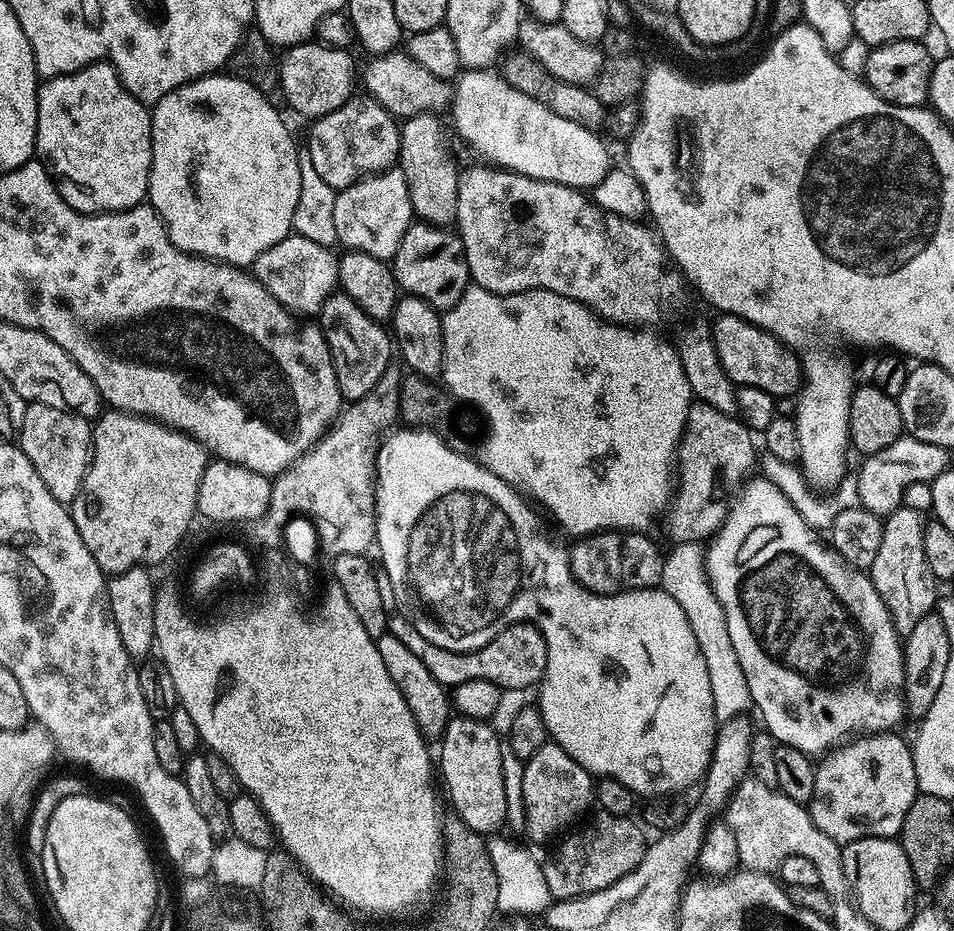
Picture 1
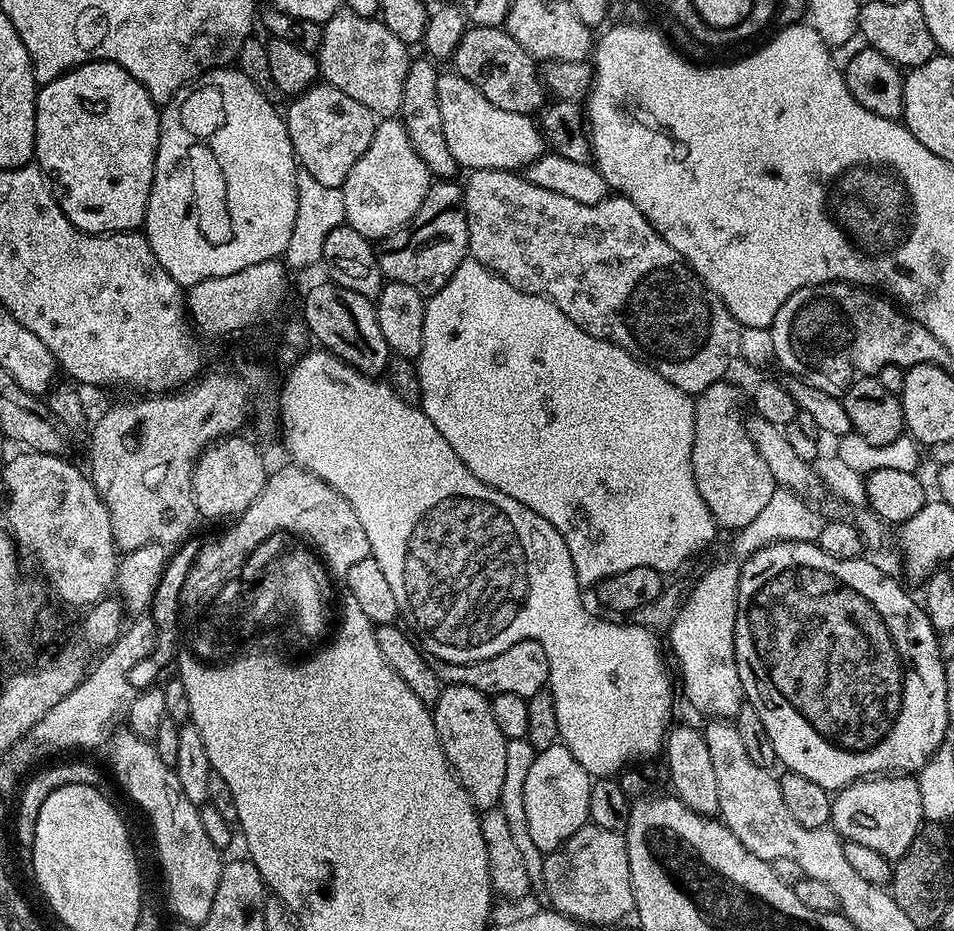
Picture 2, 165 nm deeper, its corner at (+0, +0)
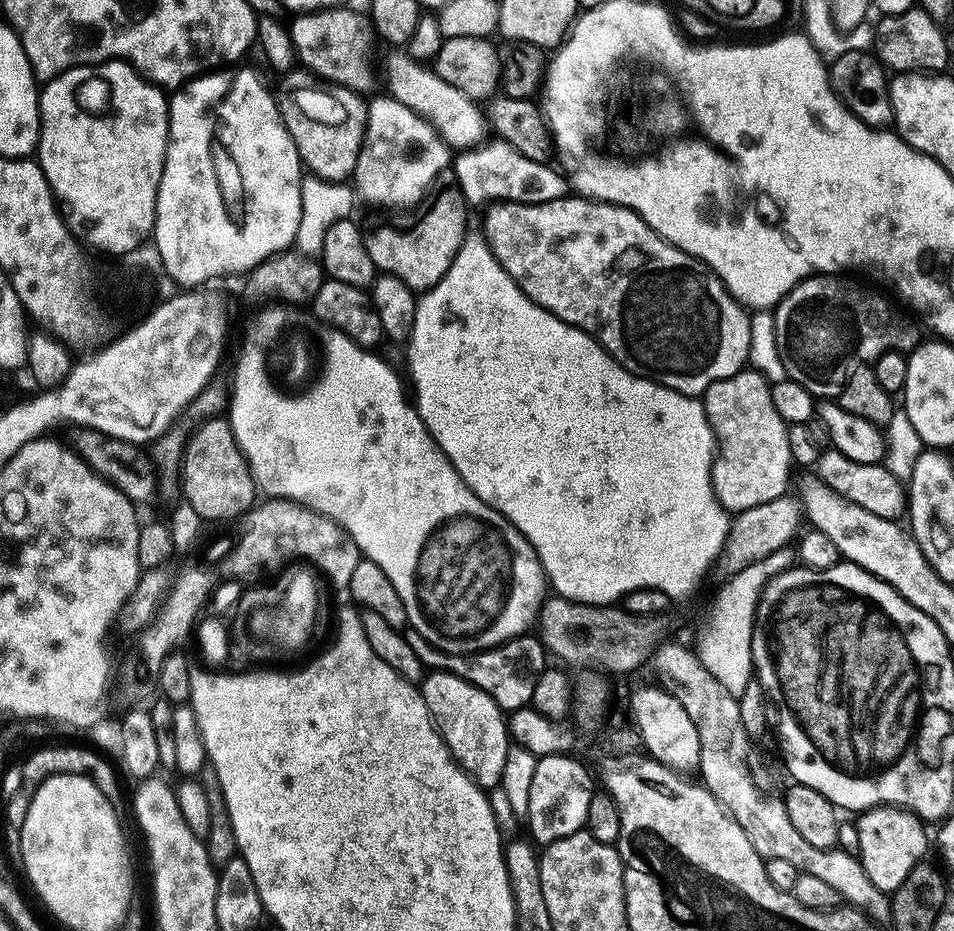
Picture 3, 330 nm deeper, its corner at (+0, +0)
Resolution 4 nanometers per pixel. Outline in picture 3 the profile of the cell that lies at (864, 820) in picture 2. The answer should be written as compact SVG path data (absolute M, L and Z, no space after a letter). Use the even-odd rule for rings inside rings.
M881 806L859 813L855 821L858 836L858 855L866 870L866 878L885 894L896 892L917 864L925 859L930 836L924 833L925 825L911 812L895 806Z

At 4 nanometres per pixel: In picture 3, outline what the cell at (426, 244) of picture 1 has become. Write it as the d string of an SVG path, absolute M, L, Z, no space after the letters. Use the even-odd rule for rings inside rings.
M455 187L435 192L409 207L405 216L376 220L369 228L363 229L366 251L377 270L406 282L406 286L420 294L433 288L444 277L446 270L450 270L450 262L454 262L466 235L464 223L468 216L464 213L464 195Z

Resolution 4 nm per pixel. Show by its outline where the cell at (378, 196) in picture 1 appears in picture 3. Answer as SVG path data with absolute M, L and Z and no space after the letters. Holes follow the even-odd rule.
M383 99L368 104L368 129L364 131L364 144L358 154L354 188L372 204L415 206L429 195L436 175L447 164L449 167L450 149L423 116L402 106L402 102Z

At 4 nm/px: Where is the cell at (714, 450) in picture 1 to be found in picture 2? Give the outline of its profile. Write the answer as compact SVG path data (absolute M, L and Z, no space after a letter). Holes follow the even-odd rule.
M728 383L711 384L695 397L692 473L698 494L702 494L702 502L706 502L717 525L721 529L742 530L762 514L778 485L749 438L747 423L742 416L740 420L740 408L736 405L740 392Z

